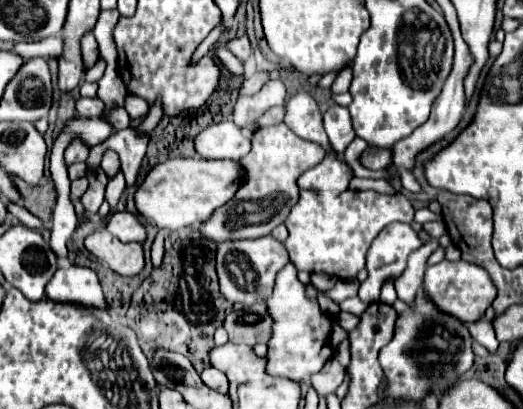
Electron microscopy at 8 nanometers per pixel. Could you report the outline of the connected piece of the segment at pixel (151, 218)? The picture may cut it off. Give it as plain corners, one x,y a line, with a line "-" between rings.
168,159
154,165
134,193
138,213
156,227
178,231
206,221
212,211
224,205
240,187
240,167
236,161
220,159

